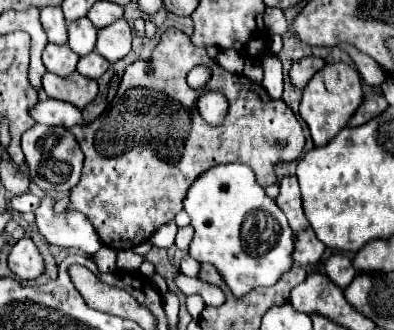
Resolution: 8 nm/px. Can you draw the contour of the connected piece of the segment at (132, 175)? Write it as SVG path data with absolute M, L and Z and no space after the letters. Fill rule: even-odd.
M175 27L163 31L149 59L133 61L131 65L127 65L111 105L93 123L75 125L71 127L71 131L85 153L85 165L79 185L71 189L67 209L83 213L95 227L101 243L117 251L131 249L143 241L149 241L149 237L161 225L173 221L175 215L183 209L183 197L189 185L193 185L193 181L207 169L219 163L245 163L253 169L257 183L261 187L267 187L277 181L275 165L281 161L299 159L305 145L303 129L283 99L271 99L263 85L253 83L243 75L229 73L223 67L215 65L213 59L207 55L205 47L193 45L191 37ZM195 65L209 65L213 73L205 89L219 91L227 97L229 111L223 121L225 125L209 125L207 121L201 119L197 111L197 97L201 93L189 89L185 81L187 73ZM279 141L285 141L287 147L279 149L277 145Z

